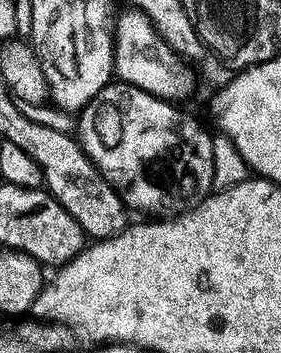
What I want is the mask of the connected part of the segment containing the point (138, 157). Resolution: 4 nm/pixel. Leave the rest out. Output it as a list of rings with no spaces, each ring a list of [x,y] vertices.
[[[114,81],[109,86],[102,89],[99,97],[92,99],[88,105],[79,112],[81,119],[81,135],[79,134],[79,142],[85,148],[85,154],[89,160],[97,166],[102,177],[114,187],[119,193],[119,197],[124,201],[130,212],[142,211],[142,216],[145,217],[176,217],[185,214],[186,211],[193,210],[194,207],[200,207],[204,199],[209,198],[214,194],[215,184],[217,181],[217,172],[219,164],[217,164],[217,151],[213,148],[213,139],[205,132],[205,127],[197,119],[192,119],[189,115],[184,115],[181,111],[176,111],[172,102],[156,99],[153,95],[148,95],[147,92],[141,91],[137,87],[130,87],[128,83]]]

